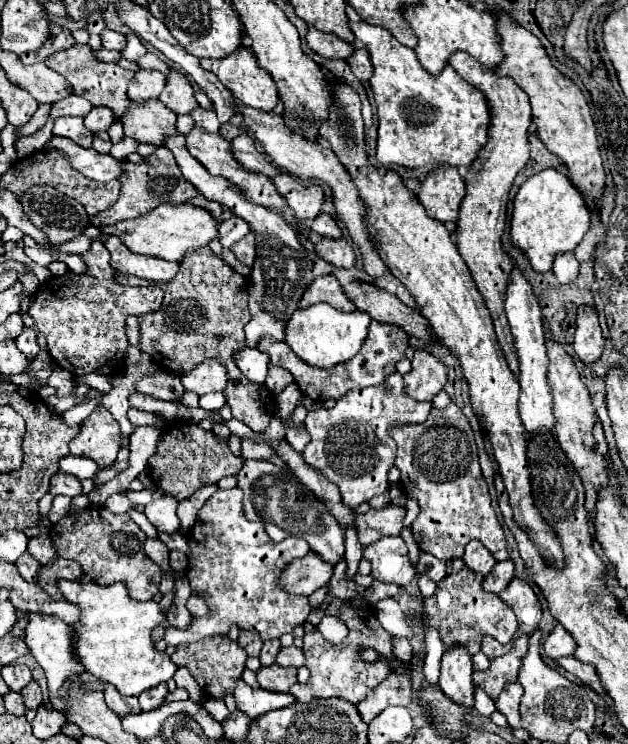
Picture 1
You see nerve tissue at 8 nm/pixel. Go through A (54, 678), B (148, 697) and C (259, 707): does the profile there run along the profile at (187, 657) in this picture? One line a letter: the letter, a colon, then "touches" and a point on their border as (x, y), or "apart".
A: apart
B: apart
C: touches (235, 684)

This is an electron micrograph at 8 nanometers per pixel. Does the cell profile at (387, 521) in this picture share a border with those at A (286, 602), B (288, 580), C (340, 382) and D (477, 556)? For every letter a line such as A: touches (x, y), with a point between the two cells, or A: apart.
A: apart
B: apart
C: apart
D: apart

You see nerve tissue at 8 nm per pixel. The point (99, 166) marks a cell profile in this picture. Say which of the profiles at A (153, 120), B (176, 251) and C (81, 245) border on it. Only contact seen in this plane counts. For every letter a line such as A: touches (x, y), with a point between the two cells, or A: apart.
A: apart
B: apart
C: apart

